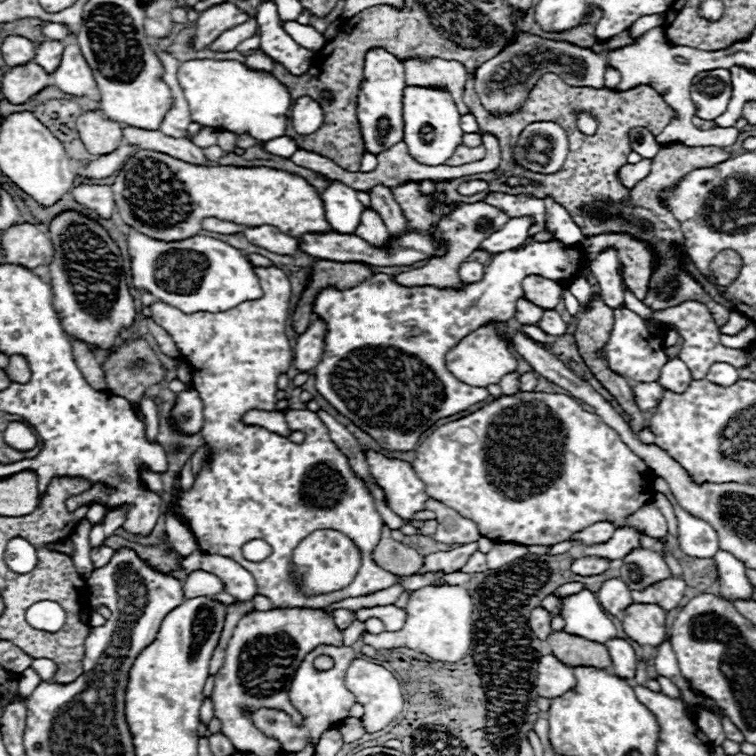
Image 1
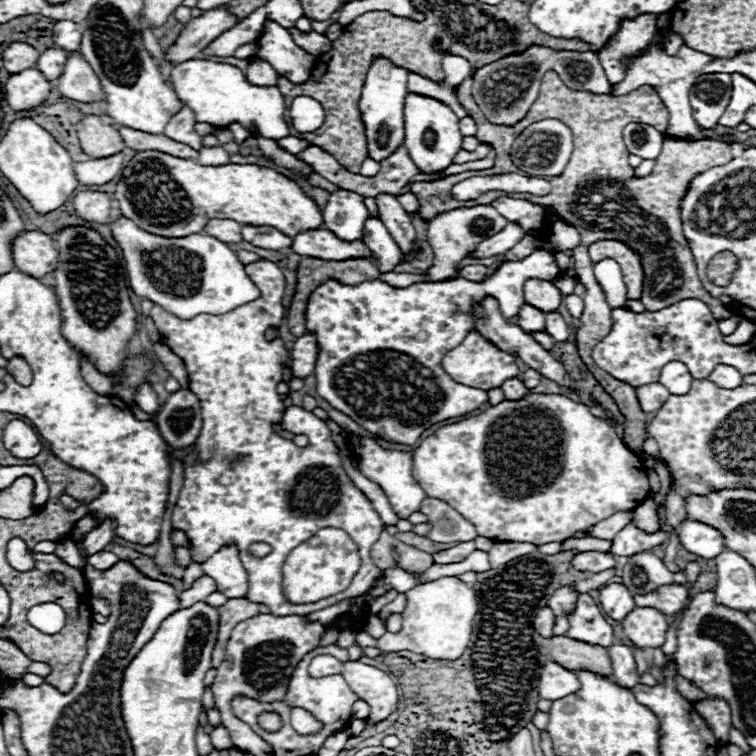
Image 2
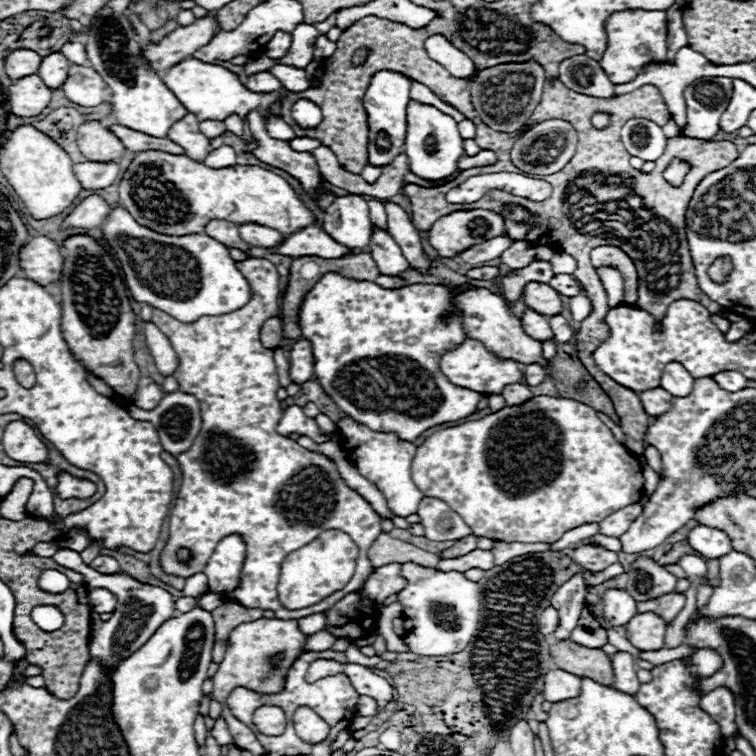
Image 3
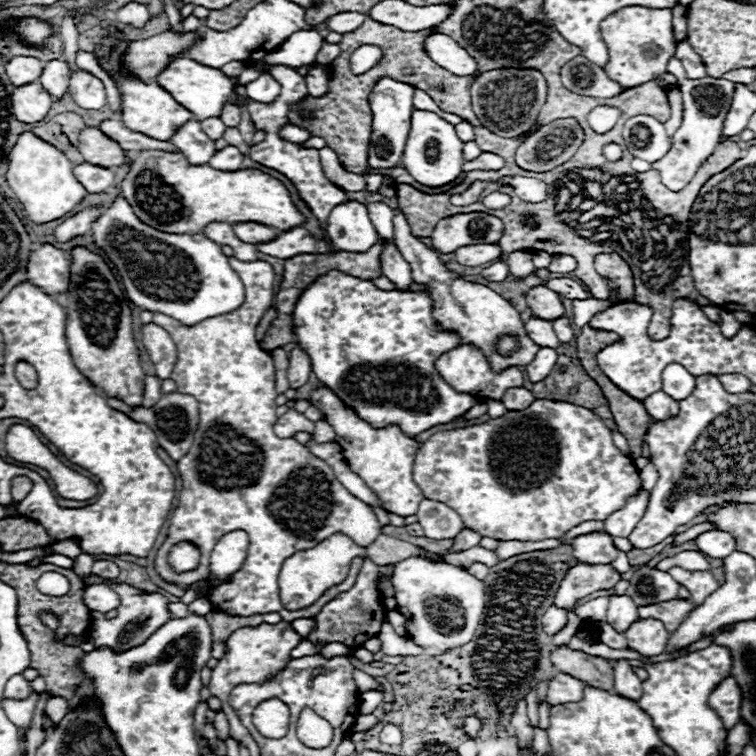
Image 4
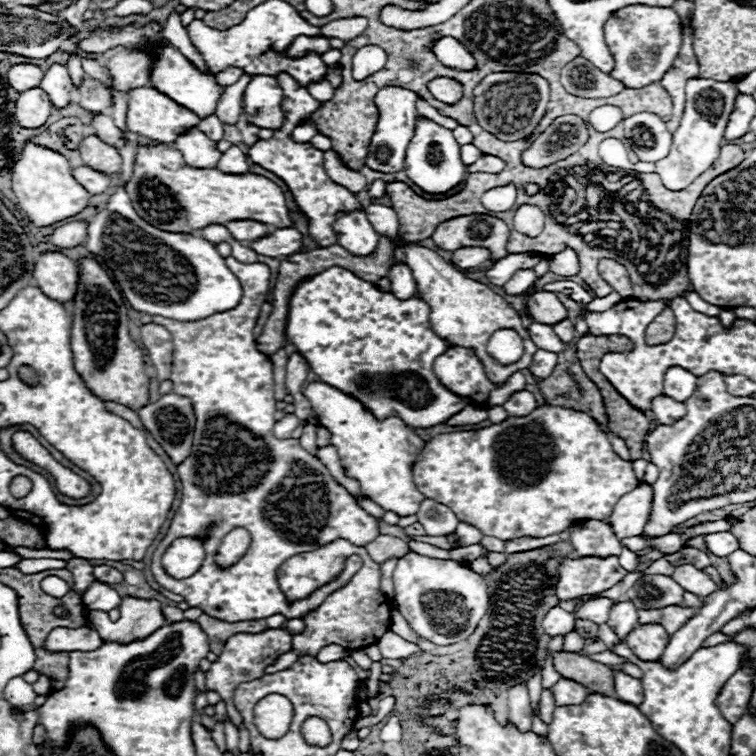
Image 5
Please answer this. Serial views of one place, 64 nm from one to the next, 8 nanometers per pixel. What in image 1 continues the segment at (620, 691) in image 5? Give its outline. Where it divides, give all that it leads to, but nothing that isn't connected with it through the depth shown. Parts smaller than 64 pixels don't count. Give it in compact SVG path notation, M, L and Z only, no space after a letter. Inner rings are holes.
M612 638L612 642L606 644L610 656L612 656L612 672L622 678L622 680L634 680L636 674L636 652L634 648L622 640L622 638Z

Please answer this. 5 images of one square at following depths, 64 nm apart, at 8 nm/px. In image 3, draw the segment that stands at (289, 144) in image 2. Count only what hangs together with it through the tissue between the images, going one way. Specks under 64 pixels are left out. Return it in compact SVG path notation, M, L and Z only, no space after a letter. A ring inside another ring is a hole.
M294 138L290 140L290 146L294 146L294 150L314 150L322 146L322 142L318 142L316 138Z

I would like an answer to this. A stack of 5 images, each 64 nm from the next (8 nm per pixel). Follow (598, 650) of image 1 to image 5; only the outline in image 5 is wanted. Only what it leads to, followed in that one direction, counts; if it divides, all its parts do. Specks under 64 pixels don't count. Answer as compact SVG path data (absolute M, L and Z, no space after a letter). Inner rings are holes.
M564 650L552 656L554 656L554 668L562 678L574 680L586 686L594 694L614 696L614 672L608 666L594 662L588 656L580 656Z

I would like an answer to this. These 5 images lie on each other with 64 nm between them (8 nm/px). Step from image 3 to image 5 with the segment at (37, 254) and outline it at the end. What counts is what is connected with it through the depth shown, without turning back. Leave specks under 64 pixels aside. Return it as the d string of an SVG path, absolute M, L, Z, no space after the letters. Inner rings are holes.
M44 252L34 268L36 286L48 296L62 304L72 302L78 284L80 284L80 270L78 264L66 258L60 252Z

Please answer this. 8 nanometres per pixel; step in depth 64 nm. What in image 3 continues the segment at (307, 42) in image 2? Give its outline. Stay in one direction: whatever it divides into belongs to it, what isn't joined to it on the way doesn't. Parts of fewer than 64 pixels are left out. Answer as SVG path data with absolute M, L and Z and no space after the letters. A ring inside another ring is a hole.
M320 36L320 38L316 40L316 46L314 46L314 58L316 58L316 60L330 58L334 52L336 52L336 44L330 42L326 36Z

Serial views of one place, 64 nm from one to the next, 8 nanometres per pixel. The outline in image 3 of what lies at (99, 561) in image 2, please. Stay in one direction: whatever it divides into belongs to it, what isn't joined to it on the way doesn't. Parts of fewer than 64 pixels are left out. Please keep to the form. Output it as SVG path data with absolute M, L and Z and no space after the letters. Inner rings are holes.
M98 556L96 560L92 560L90 566L100 574L118 574L118 570L120 570L118 562L114 558L110 558L110 556Z

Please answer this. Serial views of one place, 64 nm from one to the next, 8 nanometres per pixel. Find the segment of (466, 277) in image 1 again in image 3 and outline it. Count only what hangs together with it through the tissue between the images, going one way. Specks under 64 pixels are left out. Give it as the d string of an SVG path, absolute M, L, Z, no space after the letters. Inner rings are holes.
M484 266L484 268L474 268L468 272L468 278L480 278L480 280L494 280L502 276L498 266Z

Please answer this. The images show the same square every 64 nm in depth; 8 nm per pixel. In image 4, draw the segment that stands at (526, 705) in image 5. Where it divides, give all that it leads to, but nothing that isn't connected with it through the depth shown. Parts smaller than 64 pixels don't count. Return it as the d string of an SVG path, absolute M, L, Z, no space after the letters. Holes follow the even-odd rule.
M524 698L514 702L514 714L512 714L510 724L514 728L512 734L516 734L520 738L522 746L532 744L532 726L530 726L530 720L528 720L528 714L526 714L526 700Z

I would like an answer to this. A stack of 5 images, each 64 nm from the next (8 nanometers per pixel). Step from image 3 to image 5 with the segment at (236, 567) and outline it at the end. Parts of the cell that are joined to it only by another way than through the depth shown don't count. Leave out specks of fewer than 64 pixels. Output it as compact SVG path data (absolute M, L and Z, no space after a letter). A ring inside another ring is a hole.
M232 530L230 534L226 534L226 538L222 538L216 562L220 566L230 566L246 552L248 544L250 544L250 534L246 530Z

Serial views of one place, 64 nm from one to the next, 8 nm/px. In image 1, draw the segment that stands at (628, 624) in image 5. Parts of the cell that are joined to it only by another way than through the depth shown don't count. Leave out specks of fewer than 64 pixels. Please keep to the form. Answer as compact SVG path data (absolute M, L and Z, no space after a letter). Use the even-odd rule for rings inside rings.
M620 578L604 580L600 586L600 592L598 592L598 602L606 612L618 616L632 604L630 588Z

